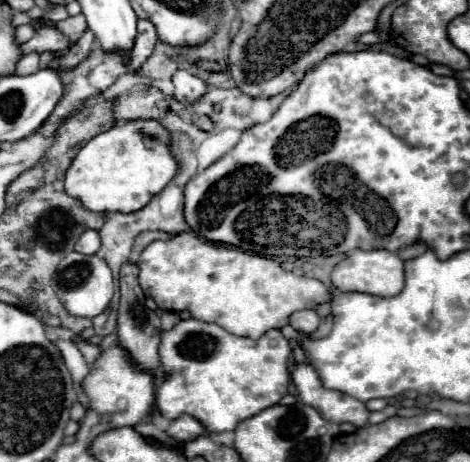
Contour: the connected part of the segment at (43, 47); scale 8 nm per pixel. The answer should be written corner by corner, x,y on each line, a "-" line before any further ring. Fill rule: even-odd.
37,18
37,22
39,24
35,28
33,38
27,40
21,46
21,52
23,54
29,54
29,52
37,52
37,54
51,52
55,58
65,56
69,52
69,48
71,48
69,38
55,24
45,24
43,18

